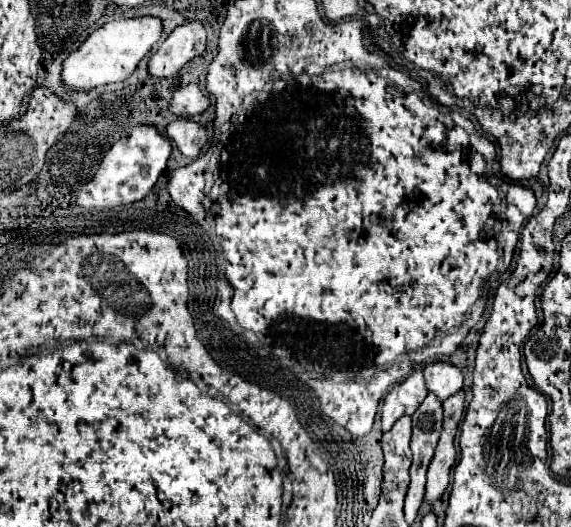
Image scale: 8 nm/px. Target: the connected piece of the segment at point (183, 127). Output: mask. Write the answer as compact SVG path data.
M175 119L165 129L167 137L177 145L177 149L187 157L197 157L207 143L205 125L191 119Z

